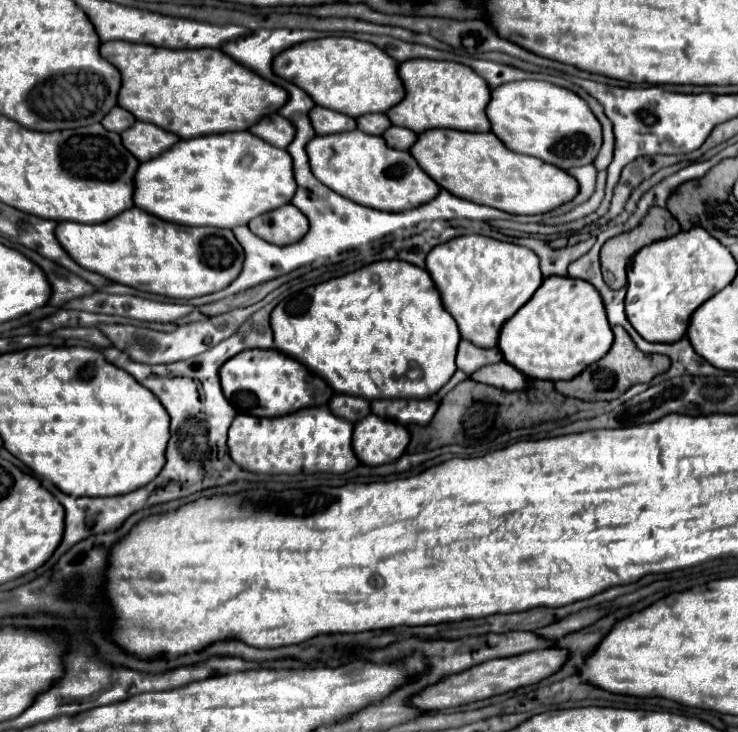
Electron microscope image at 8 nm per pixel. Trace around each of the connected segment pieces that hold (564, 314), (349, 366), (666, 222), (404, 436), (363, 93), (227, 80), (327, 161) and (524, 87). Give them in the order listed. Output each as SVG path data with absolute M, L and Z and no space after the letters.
M548 277L532 299L512 315L498 337L504 361L528 379L572 379L584 367L604 357L614 341L600 293L582 279Z
M376 261L342 277L314 285L308 293L282 299L272 315L274 347L304 363L320 375L336 393L364 399L426 399L438 393L456 371L456 347L460 331L442 307L440 295L428 271L406 261Z
M658 205L650 207L648 215L642 219L642 223L640 223L638 227L626 231L626 233L616 235L616 237L608 239L608 241L602 245L602 251L600 251L600 265L602 265L602 275L604 275L606 285L612 287L612 289L624 287L624 285L626 285L626 265L628 265L630 257L632 257L638 249L642 249L642 247L646 247L646 245L650 245L650 243L654 243L654 241L658 241L658 239L672 237L672 235L676 235L678 231L680 231L680 225L678 225L678 221L670 215L670 211L668 211L666 207L658 207Z
M376 415L364 417L354 425L352 447L364 465L386 465L400 459L410 443L410 433L404 425L380 419Z
M324 37L294 45L282 51L282 55L276 55L272 71L312 95L316 105L354 119L366 113L386 113L404 99L398 63L380 47L352 37Z
M108 41L100 45L100 55L112 63L122 75L122 87L118 91L118 105L130 111L138 121L154 123L164 131L178 135L180 139L202 137L210 133L226 133L226 131L242 131L252 127L260 117L272 113L288 101L288 93L282 87L262 79L254 71L242 67L232 61L228 55L214 49L184 49L172 51L152 45L138 45L128 41Z
M348 131L336 135L314 137L306 145L310 169L314 177L330 187L334 193L382 211L404 211L430 201L438 193L438 185L418 167L408 151L386 147L382 137L366 135L362 131Z
M512 81L492 89L486 113L490 131L510 151L538 157L560 169L592 163L602 145L602 127L586 101L546 81Z

